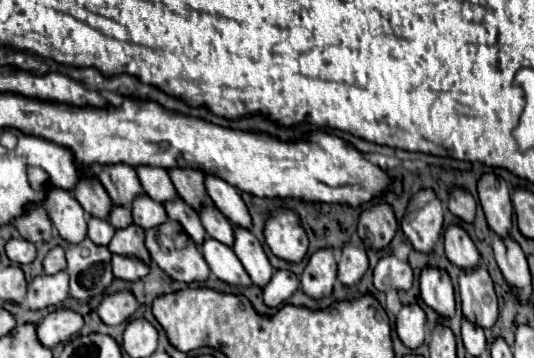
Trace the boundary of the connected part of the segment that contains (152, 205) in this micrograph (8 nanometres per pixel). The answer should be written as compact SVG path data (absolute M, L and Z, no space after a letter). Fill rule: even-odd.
M140 195L140 197L134 199L132 217L134 217L134 223L138 227L142 227L142 229L158 227L160 223L166 223L168 221L168 215L164 211L164 205L152 201L148 195Z

